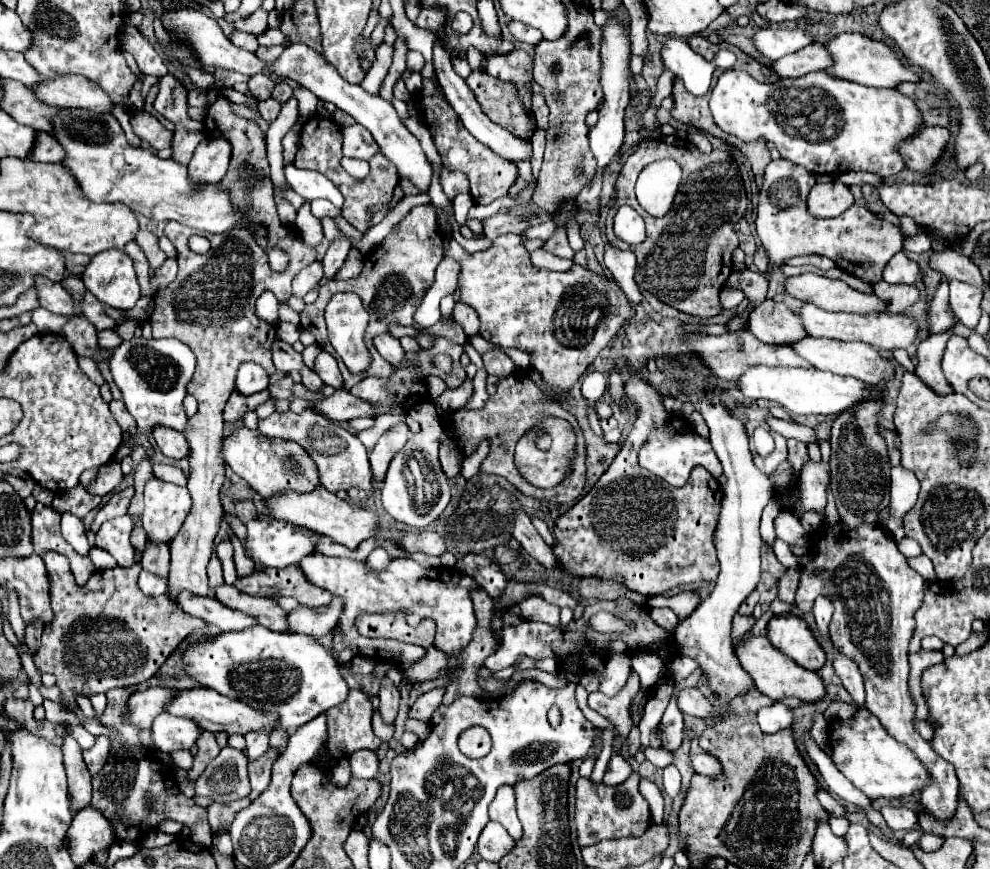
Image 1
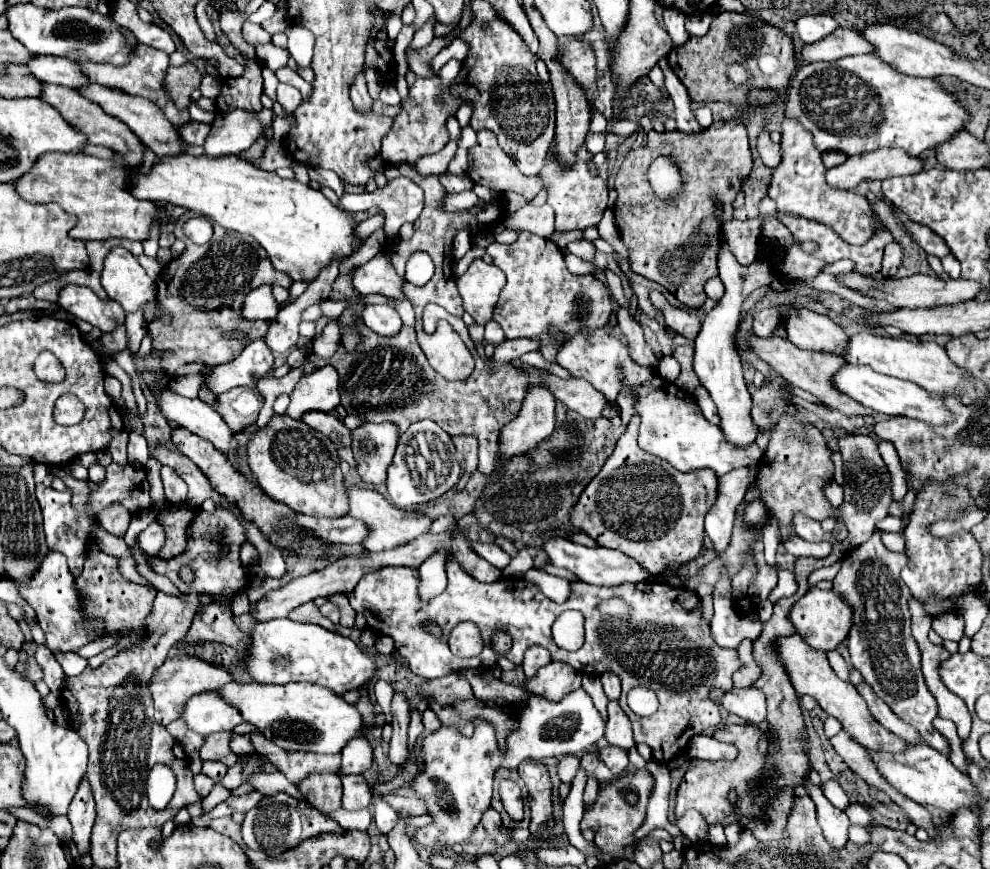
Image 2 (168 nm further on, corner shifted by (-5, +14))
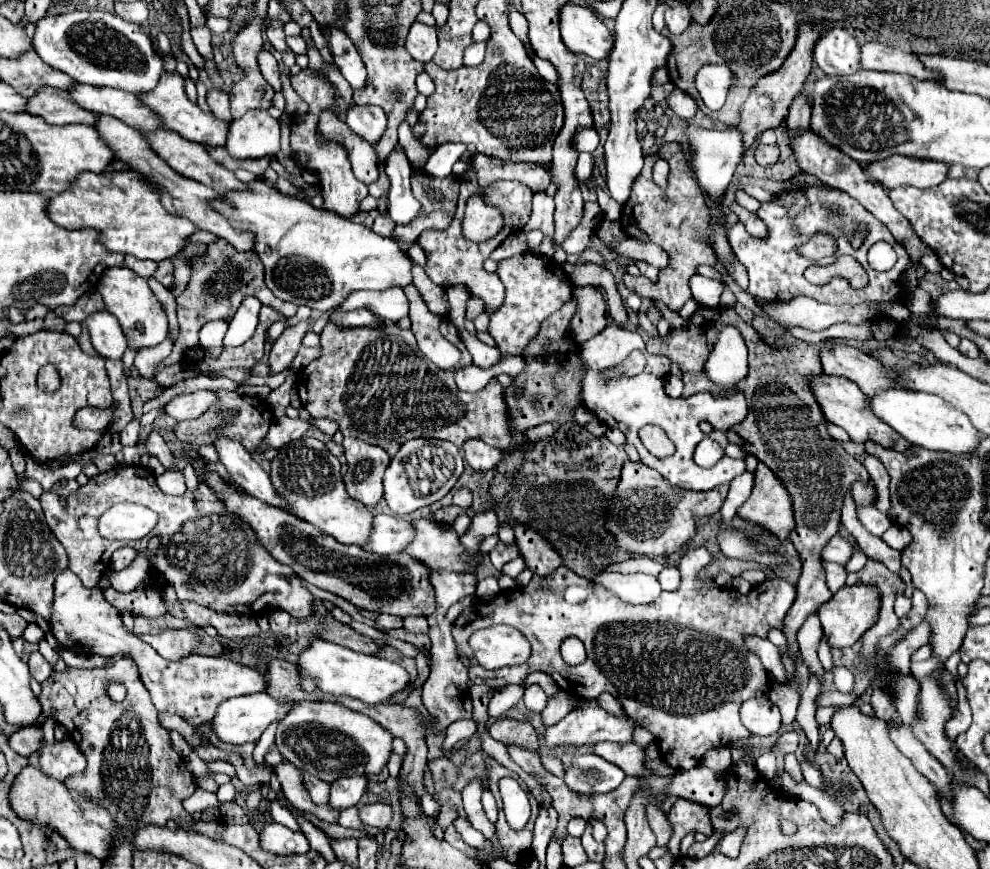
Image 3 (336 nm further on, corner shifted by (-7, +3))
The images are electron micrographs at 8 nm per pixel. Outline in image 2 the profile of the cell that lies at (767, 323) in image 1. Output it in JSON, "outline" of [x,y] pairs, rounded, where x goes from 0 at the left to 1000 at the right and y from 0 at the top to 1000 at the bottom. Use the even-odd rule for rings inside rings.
{"outline":[[[815,353],[803,356],[803,360],[791,365],[791,369],[795,369],[795,390],[807,402],[852,409],[858,395],[858,386],[854,386],[845,372]]]}

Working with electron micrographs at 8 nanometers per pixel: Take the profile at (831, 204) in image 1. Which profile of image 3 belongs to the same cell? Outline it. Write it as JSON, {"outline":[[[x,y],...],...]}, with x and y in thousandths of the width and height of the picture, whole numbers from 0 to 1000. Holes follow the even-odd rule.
{"outline":[[[900,180],[896,184],[874,189],[872,193],[876,203],[894,219],[902,219],[906,214],[942,216],[957,205],[957,189],[924,184],[918,180]]]}

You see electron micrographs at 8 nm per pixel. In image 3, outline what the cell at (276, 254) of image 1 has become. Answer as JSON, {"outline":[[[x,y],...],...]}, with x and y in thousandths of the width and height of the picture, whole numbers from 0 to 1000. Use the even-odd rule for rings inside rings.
{"outline":[[[260,207],[258,214],[252,212],[249,219],[229,221],[225,230],[213,230],[211,237],[225,246],[235,262],[245,267],[256,267],[256,288],[268,306],[268,327],[284,345],[296,350],[308,350],[316,357],[332,357],[342,352],[357,334],[389,334],[393,329],[415,327],[415,299],[399,276],[379,269],[367,258],[359,258],[340,244],[314,237],[314,232],[300,226],[284,223],[278,214],[268,207]]]}

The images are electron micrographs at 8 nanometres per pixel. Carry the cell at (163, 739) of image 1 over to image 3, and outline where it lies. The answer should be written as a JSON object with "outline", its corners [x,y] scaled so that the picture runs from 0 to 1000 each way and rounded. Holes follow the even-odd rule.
{"outline":[[[260,796],[260,799],[252,799],[252,801],[239,801],[239,803],[231,803],[227,808],[221,810],[215,829],[213,829],[213,838],[219,845],[219,849],[223,854],[229,856],[247,856],[247,854],[260,854],[262,847],[266,845],[266,840],[276,831],[276,829],[284,829],[294,812],[284,812],[280,810],[270,796]]]}

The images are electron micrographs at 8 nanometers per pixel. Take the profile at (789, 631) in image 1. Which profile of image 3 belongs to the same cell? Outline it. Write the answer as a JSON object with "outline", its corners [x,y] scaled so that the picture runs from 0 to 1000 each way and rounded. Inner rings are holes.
{"outline":[[[854,674],[845,684],[841,684],[841,688],[829,695],[829,700],[825,702],[835,741],[839,746],[862,743],[872,732],[872,727],[886,713],[886,704],[888,704],[886,695],[888,695],[886,677],[878,677],[878,674]]]}

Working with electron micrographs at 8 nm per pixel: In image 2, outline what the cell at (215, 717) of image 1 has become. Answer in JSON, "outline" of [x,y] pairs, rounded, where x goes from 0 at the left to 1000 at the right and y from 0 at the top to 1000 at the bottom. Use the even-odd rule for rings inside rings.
{"outline":[[[229,786],[225,793],[221,793],[225,802],[229,802],[241,818],[245,818],[245,825],[266,839],[264,843],[282,857],[288,864],[316,864],[316,867],[344,867],[346,860],[365,846],[367,841],[367,827],[359,811],[353,811],[344,800],[334,797],[334,793],[324,791],[324,788],[314,788],[314,786],[290,786],[290,788],[264,788],[264,786]]]}

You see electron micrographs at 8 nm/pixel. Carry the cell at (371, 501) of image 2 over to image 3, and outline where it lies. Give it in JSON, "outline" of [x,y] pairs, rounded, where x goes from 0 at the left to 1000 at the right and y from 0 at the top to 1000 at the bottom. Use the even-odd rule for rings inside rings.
{"outline":[[[423,596],[417,601],[419,619],[409,631],[409,638],[417,640],[433,654],[452,654],[466,658],[472,654],[472,647],[484,649],[486,638],[472,638],[464,626],[464,614],[458,612],[454,603],[441,603],[437,598]]]}

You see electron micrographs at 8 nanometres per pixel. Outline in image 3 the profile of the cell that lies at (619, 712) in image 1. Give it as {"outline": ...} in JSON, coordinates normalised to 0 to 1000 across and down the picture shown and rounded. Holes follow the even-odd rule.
{"outline":[[[609,854],[601,858],[601,868],[623,879],[633,893],[660,893],[660,888],[652,881],[652,865],[647,858],[641,854],[633,856],[619,856],[619,854]]]}

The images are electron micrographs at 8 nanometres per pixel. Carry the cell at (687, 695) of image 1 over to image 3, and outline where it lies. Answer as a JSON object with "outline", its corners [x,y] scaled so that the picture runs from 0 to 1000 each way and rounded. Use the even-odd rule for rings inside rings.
{"outline":[[[769,801],[748,810],[748,831],[763,847],[779,847],[789,835],[789,822],[777,803]]]}

